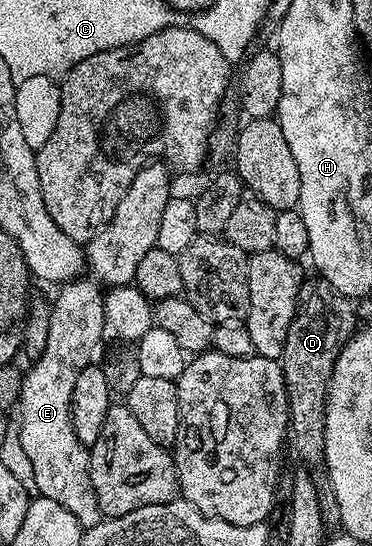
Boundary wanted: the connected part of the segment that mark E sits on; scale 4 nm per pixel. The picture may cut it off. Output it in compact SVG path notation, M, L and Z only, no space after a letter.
M82 281L63 283L57 289L60 291L52 302L52 308L50 306L47 311L47 331L43 335L46 348L42 356L27 367L18 403L18 411L20 410L18 429L22 448L30 459L30 464L34 464L36 494L41 498L49 498L55 500L57 504L62 504L66 512L74 512L81 528L87 528L101 522L102 515L98 508L98 496L94 496L94 488L90 484L89 447L82 445L78 436L74 436L72 431L72 393L74 380L78 380L78 372L82 372L82 368L86 368L93 361L92 353L95 352L100 337L106 334L106 325L102 290L92 282Z

